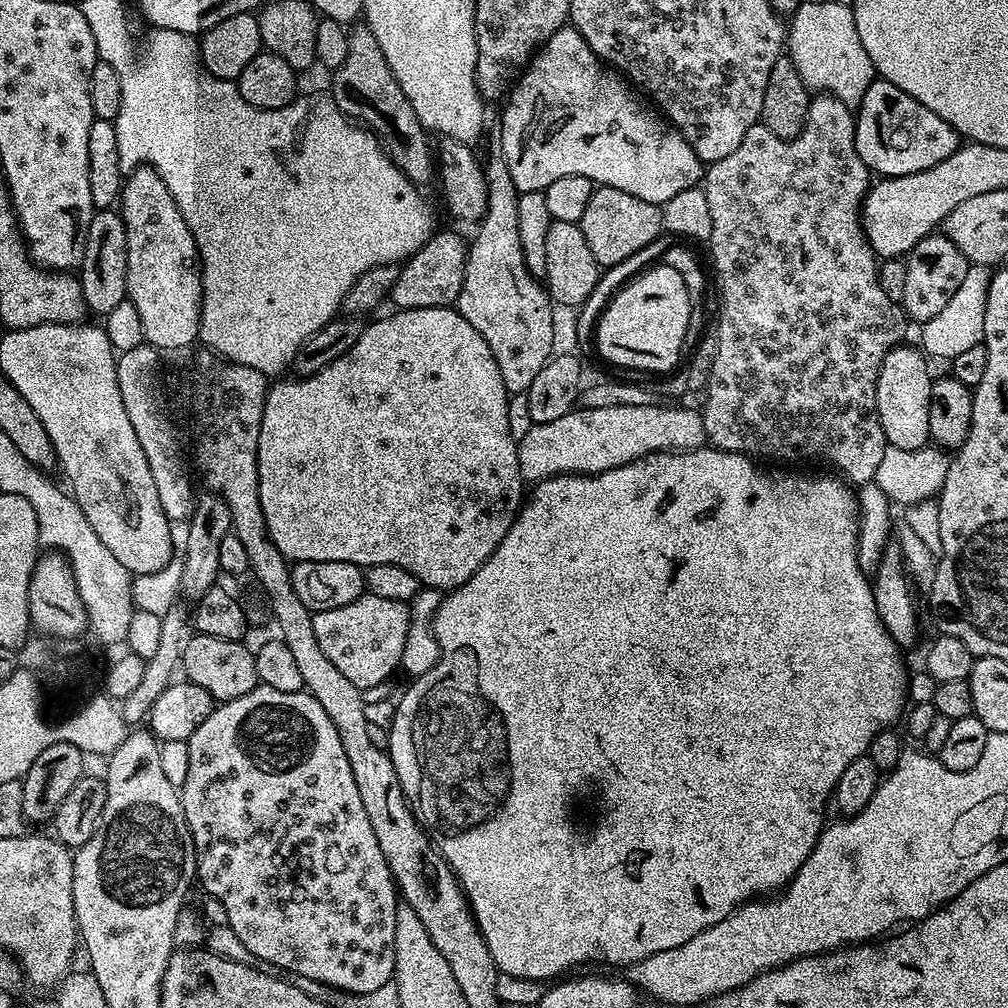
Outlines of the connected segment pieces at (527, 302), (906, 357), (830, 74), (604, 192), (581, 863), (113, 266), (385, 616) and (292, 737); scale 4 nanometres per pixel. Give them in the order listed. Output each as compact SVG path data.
M492 138L488 144L489 160L484 164L484 177L486 178L486 186L488 187L488 205L484 211L484 216L479 220L476 237L470 240L468 244L468 257L466 258L466 274L462 278L462 290L458 294L455 302L455 309L462 314L462 318L466 318L466 322L470 322L470 326L474 326L474 330L478 330L478 334L482 334L482 338L486 338L486 346L490 346L490 354L494 354L494 358L498 362L498 370L502 374L502 382L506 386L508 393L527 392L530 382L534 382L538 370L542 370L542 366L546 366L546 362L553 357L551 342L554 340L553 321L551 318L552 297L548 295L547 288L537 277L533 276L532 271L526 266L526 258L523 257L522 242L519 241L518 232L518 204L521 193L514 186L514 178L510 178L510 170L504 161L502 154L502 146L499 139Z
M897 346L886 354L878 374L876 387L876 405L878 406L878 422L882 422L882 430L891 447L898 450L918 450L929 447L932 435L930 434L930 394L932 393L933 373L928 373L929 361L919 347L904 348Z
M850 6L845 8L840 20L820 20L820 16L816 16L812 24L796 24L791 17L786 30L786 48L789 59L801 71L824 68L825 89L841 99L859 100L865 96L869 85L876 78L875 68L859 37L857 22Z
M600 186L593 191L579 225L601 269L608 270L615 264L626 263L662 236L664 214L659 204L642 202L642 198L634 198L634 194L626 194L626 190Z
M705 446L674 452L652 452L649 456L639 456L634 462L614 470L595 474L561 474L539 481L533 487L536 488L533 492L531 489L510 530L506 530L506 538L498 542L498 550L486 558L482 567L465 584L451 589L441 599L436 615L432 618L432 632L440 643L442 653L440 661L425 676L415 677L411 681L412 685L405 690L392 716L392 724L387 725L389 744L386 751L394 762L398 782L408 803L412 805L417 823L428 833L434 847L452 867L452 872L472 905L476 925L480 927L496 967L503 975L552 982L563 977L567 968L592 964L595 960L600 964L638 964L650 958L650 954L658 954L658 950L670 950L674 946L682 946L682 942L690 942L694 934L702 934L702 930L722 922L722 918L729 916L741 904L783 889L796 877L802 862L806 862L818 842L826 824L824 807L833 799L838 778L842 778L842 770L846 770L854 758L865 755L876 735L891 729L895 725L892 723L899 716L901 719L905 711L909 673L904 672L904 660L900 657L902 649L887 632L879 617L875 594L872 593L873 581L860 568L857 556L856 542L860 524L857 493L835 475L799 476L796 472L763 472L756 464L759 463L753 457L743 456L740 452Z
M96 210L86 230L86 250L78 269L78 279L82 286L84 301L88 312L103 318L107 312L114 310L118 302L128 295L126 286L126 266L128 265L128 239L124 219L116 210Z
M365 594L346 606L315 613L312 618L314 638L318 638L322 654L326 654L354 686L362 690L373 688L385 683L389 679L387 676L400 668L409 615L410 608L405 601Z
M260 684L250 690L250 694L242 694L242 698L217 703L206 722L194 730L186 743L190 750L190 770L186 773L186 782L178 791L188 832L196 848L196 880L205 888L203 891L207 895L218 898L218 902L226 906L227 923L234 930L238 942L246 946L249 957L270 962L281 973L310 978L319 984L327 984L329 989L341 988L356 996L364 996L370 990L378 990L378 986L393 983L398 889L382 854L382 846L378 846L378 838L374 838L374 826L370 826L366 806L362 806L362 794L358 794L358 782L354 782L346 750L342 750L342 738L338 738L338 730L334 722L330 722L326 710L322 710L322 706L318 706L306 690L288 693Z

